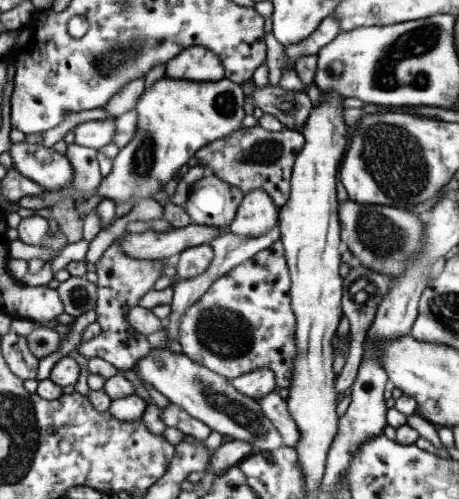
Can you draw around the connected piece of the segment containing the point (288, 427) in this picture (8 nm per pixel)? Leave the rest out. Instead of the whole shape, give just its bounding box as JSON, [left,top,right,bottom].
[256,391,300,448]

